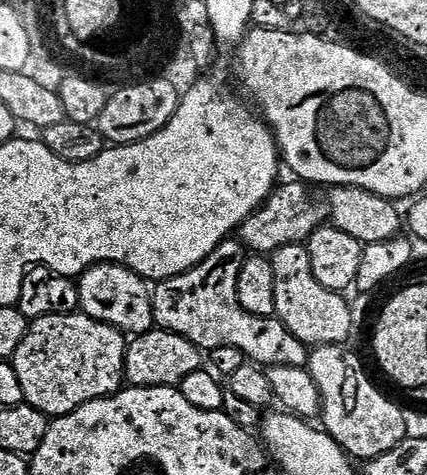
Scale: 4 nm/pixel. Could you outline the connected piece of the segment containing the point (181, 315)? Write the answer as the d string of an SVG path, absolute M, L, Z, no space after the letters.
M228 239L208 255L197 267L185 271L181 275L171 277L168 281L160 281L154 286L155 324L160 330L167 330L192 341L203 351L217 347L237 347L247 356L248 362L264 367L301 367L308 368L309 346L301 343L289 327L285 327L278 317L258 317L249 315L241 307L241 299L237 297L237 279L241 275L241 267L245 267L249 256L248 249L238 239Z

